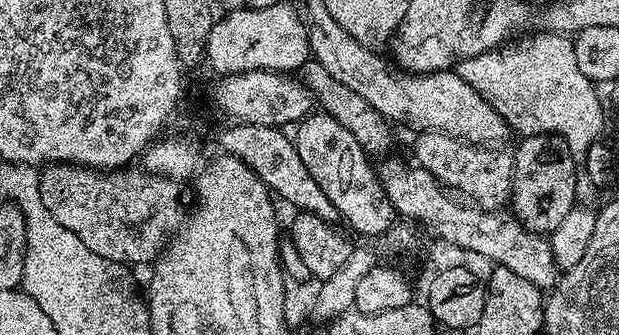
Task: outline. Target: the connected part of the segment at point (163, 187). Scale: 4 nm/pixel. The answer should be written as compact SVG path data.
M49 163L38 175L40 196L42 205L50 209L54 221L70 229L70 233L74 233L74 237L78 237L78 241L82 241L82 245L86 245L86 249L92 253L98 253L103 259L117 265L148 265L163 251L164 244L186 218L184 203L180 200L181 184L175 179L149 175L140 169L128 170L132 169L104 170L77 167L75 163Z

